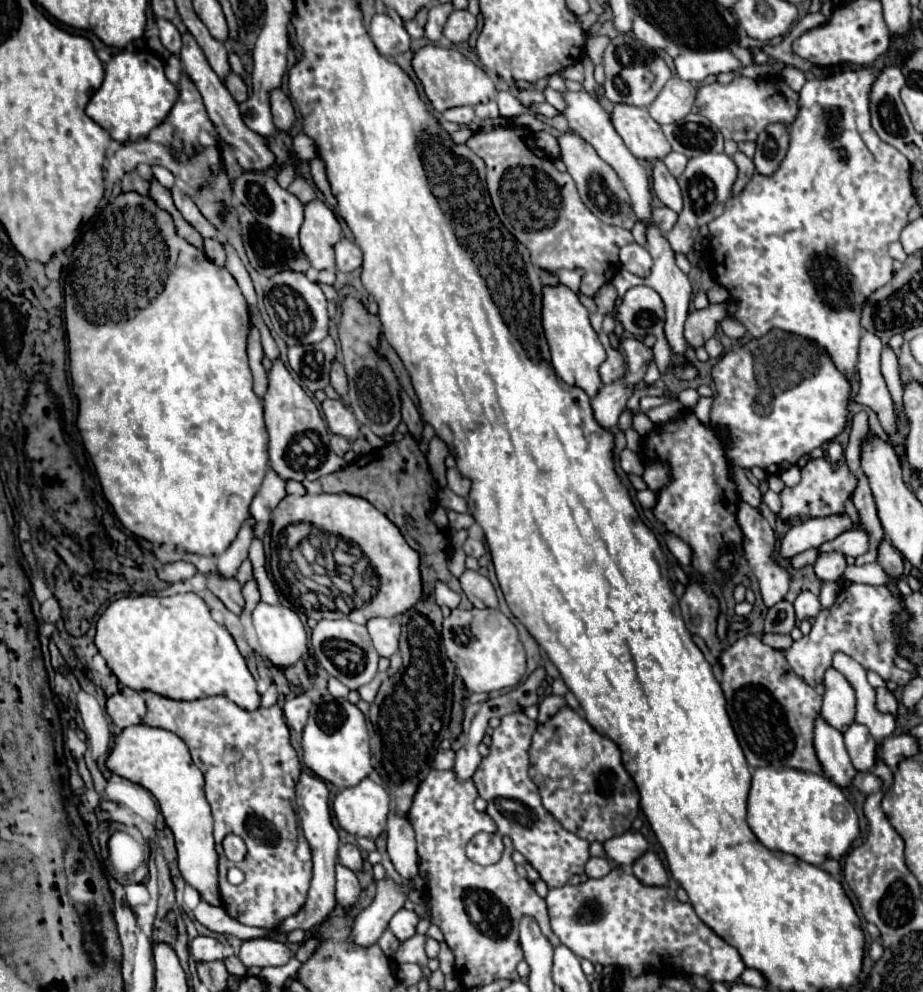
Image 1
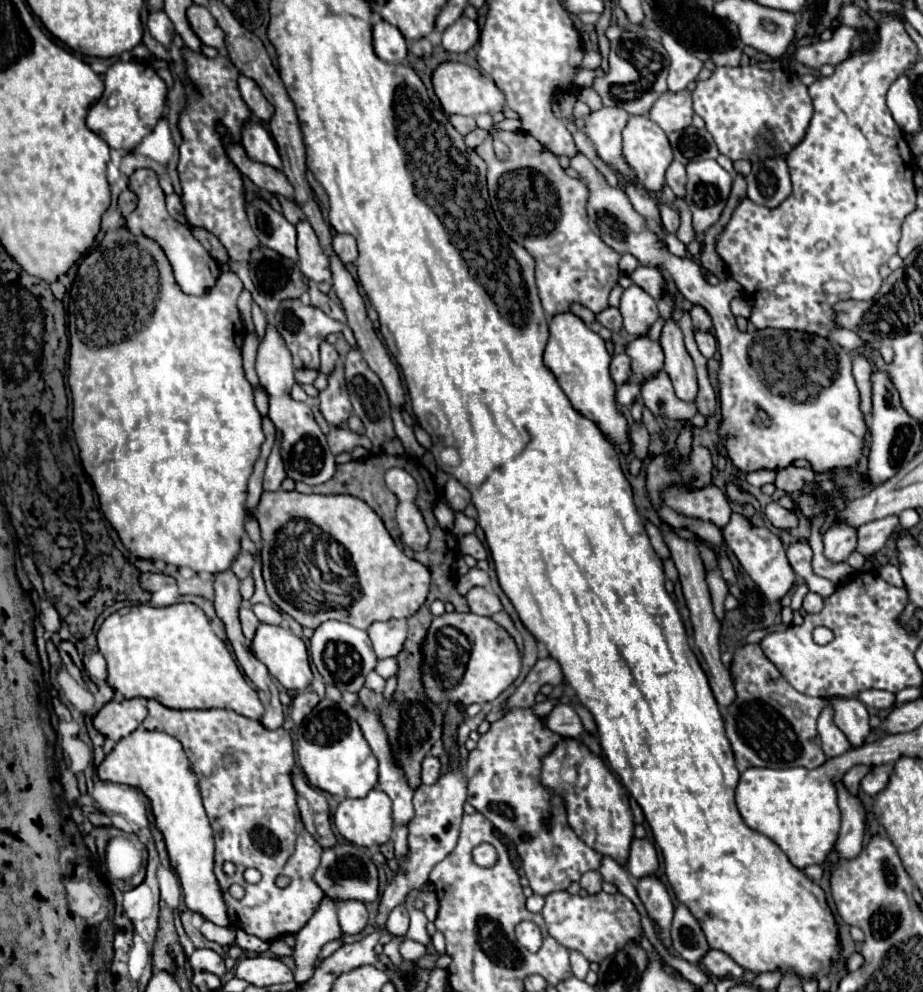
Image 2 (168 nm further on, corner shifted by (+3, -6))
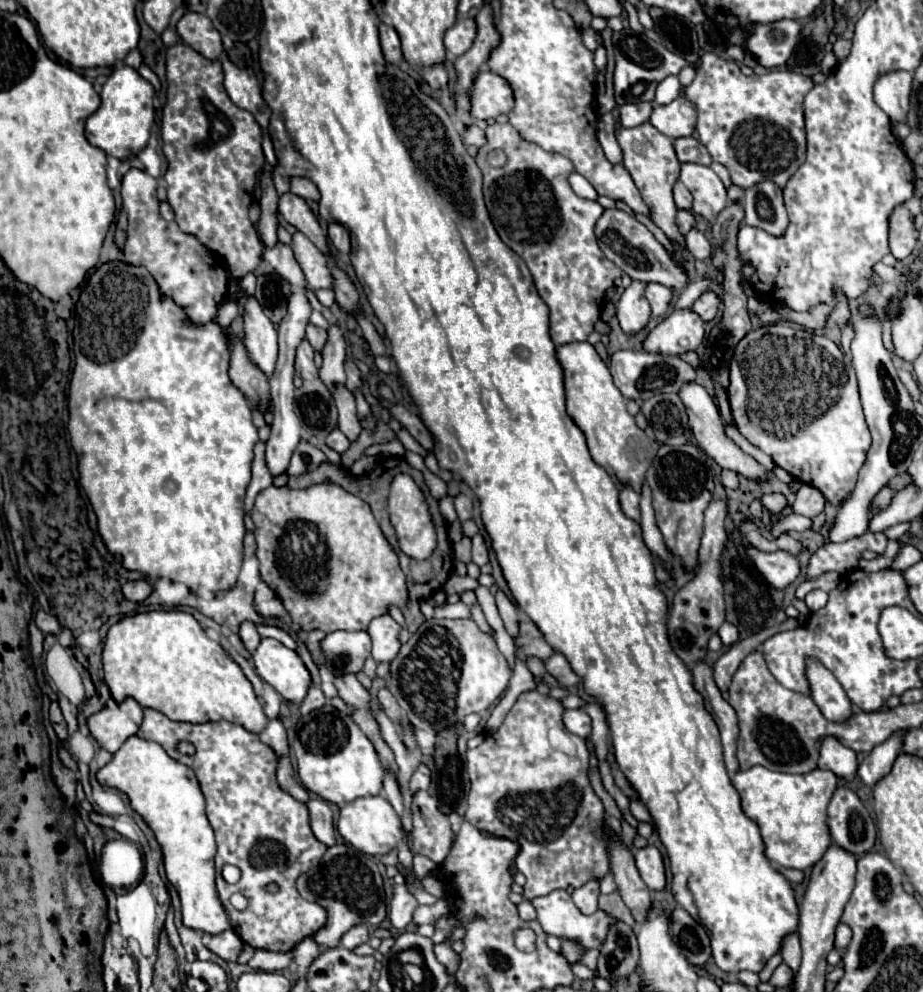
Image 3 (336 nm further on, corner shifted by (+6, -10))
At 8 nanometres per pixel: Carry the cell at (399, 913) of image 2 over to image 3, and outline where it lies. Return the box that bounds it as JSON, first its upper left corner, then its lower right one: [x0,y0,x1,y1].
[389,884,417,932]

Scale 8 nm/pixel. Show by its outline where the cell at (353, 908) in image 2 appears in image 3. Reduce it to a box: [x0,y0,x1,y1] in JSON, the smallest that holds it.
[341,924,369,950]

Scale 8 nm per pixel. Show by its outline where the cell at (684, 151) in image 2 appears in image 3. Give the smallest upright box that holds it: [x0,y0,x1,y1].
[673,136,711,166]

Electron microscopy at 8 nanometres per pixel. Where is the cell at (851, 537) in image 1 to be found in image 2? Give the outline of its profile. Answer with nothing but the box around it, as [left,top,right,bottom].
[858,516,898,556]

